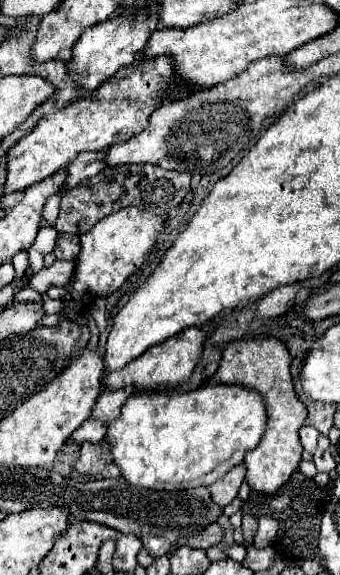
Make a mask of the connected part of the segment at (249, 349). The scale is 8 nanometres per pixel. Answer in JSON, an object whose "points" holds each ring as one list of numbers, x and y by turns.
{"points":[[245,336,241,340,233,340,225,350,223,358,219,364,219,370,215,374,217,382,223,384,241,384,245,388,255,388,265,396,267,412,269,412,269,422,267,430,257,444,255,450,251,450,245,456,245,466,247,466,247,484,265,494,277,492,289,476,297,470,301,462,301,452,303,446,299,442,299,428,305,424,307,418,307,408,305,404,297,398,295,388,293,388,293,378,291,378,291,354,285,346,285,342,277,338,257,338,257,336]]}

